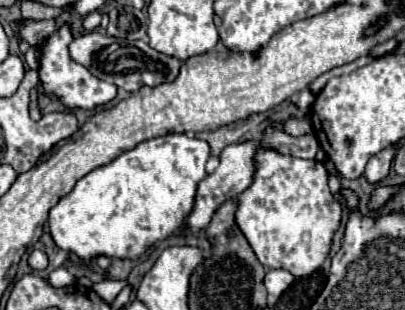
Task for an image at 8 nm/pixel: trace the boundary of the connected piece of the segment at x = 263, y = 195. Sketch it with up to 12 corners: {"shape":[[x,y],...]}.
{"shape":[[256,150],[236,224],[264,266],[310,276],[342,206],[322,162]]}

